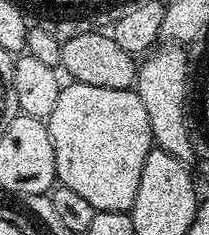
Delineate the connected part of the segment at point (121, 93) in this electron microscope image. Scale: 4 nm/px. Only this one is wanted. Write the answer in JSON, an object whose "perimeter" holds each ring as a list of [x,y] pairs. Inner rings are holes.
{"perimeter":[[[71,82],[63,86],[53,112],[45,121],[53,140],[56,179],[89,200],[95,211],[130,211],[137,196],[137,184],[141,184],[141,168],[145,168],[145,156],[149,156],[153,148],[149,116],[145,113],[145,104],[141,104],[141,96],[134,89],[93,88],[93,84]]]}

